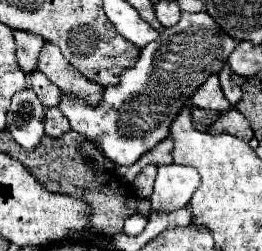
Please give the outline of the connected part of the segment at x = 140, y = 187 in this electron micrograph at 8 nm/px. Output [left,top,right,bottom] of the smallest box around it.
[134,164,156,198]

